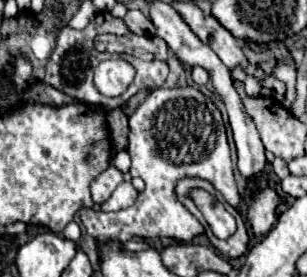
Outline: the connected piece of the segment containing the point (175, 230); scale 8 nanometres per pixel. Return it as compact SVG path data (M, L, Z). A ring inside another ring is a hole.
M194 86L184 88L158 88L130 116L128 154L132 158L130 176L142 176L146 188L138 194L136 202L118 212L96 212L82 208L80 218L88 234L96 240L128 242L132 236L156 238L166 236L178 242L190 242L202 234L204 228L198 218L178 200L176 184L182 178L208 180L230 206L240 204L240 194L234 180L230 148L226 140L226 126L216 104Z

